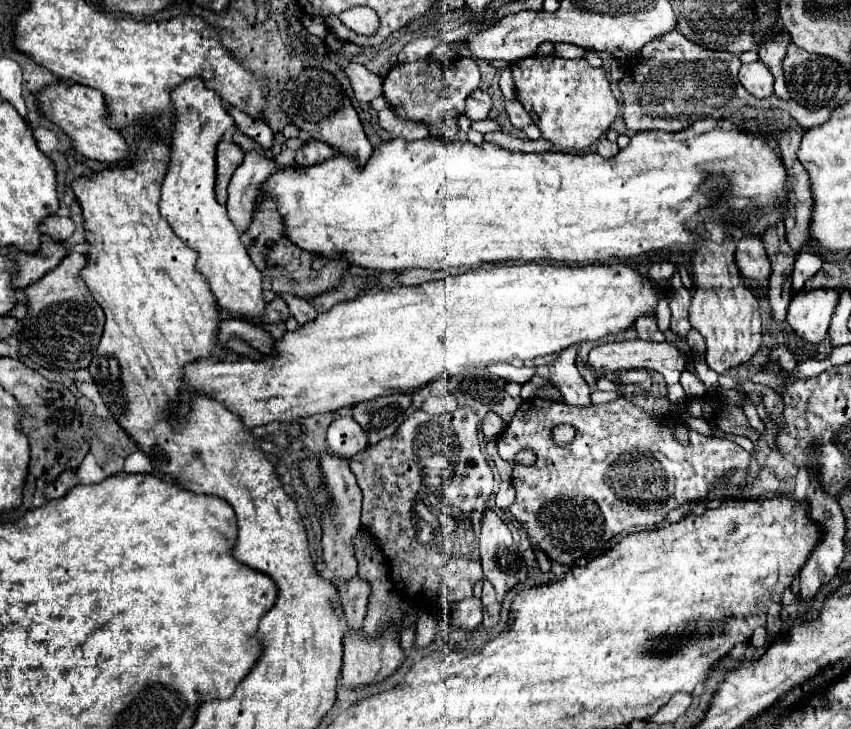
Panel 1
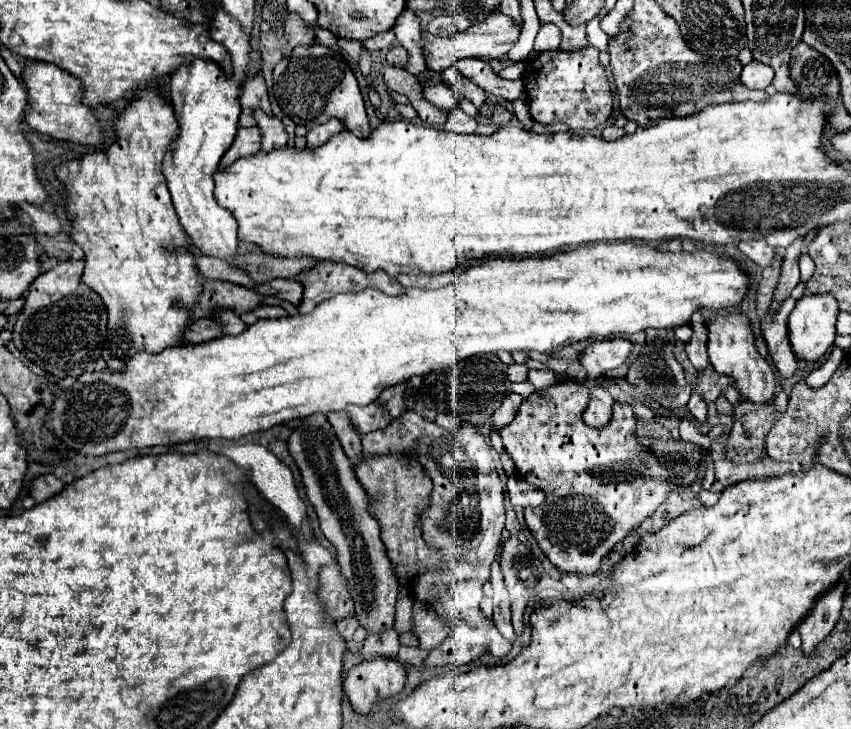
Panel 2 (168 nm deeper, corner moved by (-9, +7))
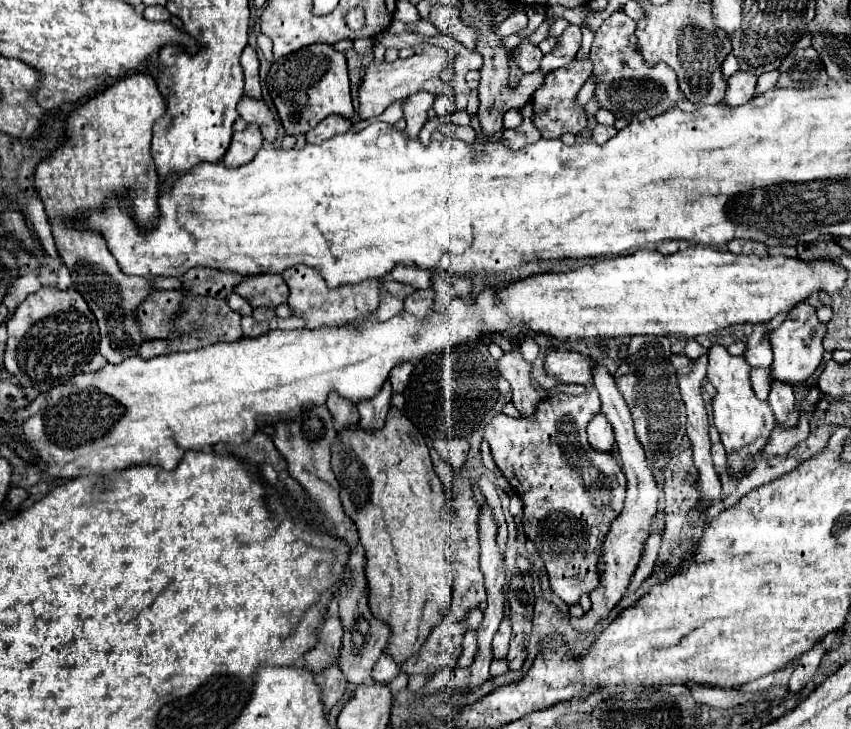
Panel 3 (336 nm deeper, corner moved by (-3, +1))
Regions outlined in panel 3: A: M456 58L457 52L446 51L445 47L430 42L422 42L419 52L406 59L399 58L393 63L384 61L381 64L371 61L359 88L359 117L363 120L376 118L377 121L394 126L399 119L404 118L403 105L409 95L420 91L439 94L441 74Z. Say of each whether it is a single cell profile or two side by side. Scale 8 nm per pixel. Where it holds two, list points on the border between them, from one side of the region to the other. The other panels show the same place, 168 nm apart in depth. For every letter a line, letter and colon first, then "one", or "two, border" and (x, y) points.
A: two, border (405, 99), (394, 100), (375, 117)

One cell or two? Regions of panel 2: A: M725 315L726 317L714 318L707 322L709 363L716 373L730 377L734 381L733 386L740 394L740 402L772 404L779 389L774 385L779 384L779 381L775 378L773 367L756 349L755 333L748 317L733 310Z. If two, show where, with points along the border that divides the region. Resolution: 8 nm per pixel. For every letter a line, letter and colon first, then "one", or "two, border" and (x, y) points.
A: one

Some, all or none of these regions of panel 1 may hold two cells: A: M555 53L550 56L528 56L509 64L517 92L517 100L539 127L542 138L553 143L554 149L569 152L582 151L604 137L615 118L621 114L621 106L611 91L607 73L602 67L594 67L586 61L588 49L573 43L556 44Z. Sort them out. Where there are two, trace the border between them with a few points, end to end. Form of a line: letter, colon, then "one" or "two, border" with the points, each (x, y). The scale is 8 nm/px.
A: two, border (553, 54), (566, 58), (585, 59)

